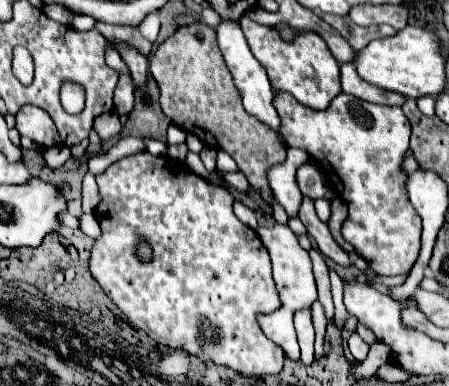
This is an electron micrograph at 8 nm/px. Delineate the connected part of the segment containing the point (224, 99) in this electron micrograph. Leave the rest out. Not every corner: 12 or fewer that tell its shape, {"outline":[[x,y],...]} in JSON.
{"outline":[[205,24],[179,28],[149,68],[165,116],[225,150],[269,200],[285,160],[245,112]]}

